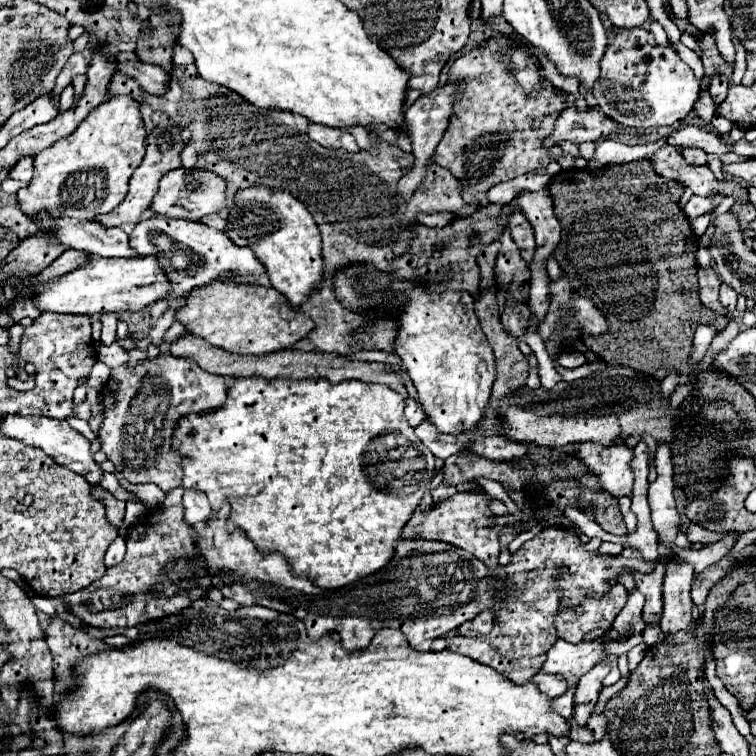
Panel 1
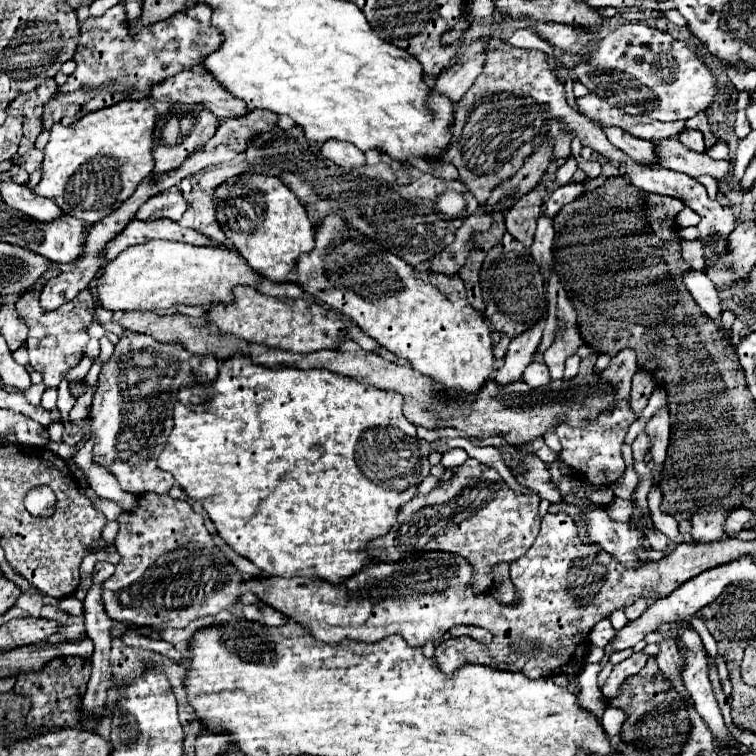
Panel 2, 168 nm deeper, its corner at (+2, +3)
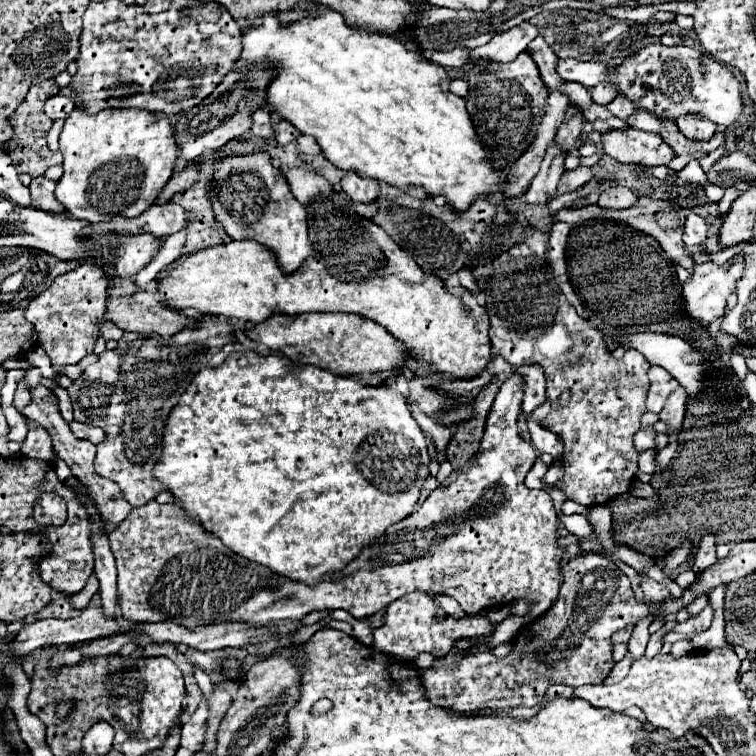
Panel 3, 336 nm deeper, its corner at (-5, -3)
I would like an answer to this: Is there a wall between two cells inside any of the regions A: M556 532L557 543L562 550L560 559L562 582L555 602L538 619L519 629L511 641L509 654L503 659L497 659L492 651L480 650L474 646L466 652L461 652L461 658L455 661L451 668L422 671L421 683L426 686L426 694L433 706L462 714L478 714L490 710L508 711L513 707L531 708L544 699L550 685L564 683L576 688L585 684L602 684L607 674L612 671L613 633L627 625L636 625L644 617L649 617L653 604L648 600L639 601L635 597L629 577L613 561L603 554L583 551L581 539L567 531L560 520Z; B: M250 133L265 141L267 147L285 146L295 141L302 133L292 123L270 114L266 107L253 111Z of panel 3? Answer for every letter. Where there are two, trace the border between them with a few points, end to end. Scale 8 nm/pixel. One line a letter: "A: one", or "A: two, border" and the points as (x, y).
A: one
B: two, border (270, 114), (273, 134), (264, 140)

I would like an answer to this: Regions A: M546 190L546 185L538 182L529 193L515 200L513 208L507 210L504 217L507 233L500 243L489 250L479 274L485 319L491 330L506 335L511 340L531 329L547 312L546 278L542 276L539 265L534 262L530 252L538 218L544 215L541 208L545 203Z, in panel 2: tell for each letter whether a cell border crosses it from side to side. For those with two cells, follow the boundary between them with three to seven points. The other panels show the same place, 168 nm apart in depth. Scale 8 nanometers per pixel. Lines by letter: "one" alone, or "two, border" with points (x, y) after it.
A: two, border (507, 232), (518, 239), (529, 248)

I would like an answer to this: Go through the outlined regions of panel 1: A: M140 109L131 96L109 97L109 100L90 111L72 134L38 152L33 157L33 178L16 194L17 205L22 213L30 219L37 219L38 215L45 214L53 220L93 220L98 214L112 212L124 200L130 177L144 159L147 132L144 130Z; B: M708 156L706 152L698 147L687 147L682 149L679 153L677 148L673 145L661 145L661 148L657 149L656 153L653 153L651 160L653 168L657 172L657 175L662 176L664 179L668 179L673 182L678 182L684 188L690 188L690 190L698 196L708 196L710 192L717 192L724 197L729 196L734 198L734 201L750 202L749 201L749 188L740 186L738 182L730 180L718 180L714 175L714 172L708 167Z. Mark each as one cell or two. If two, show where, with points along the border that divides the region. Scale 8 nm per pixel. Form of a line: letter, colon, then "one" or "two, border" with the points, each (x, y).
A: one
B: two, border (681, 152), (681, 155), (692, 165), (707, 166)

